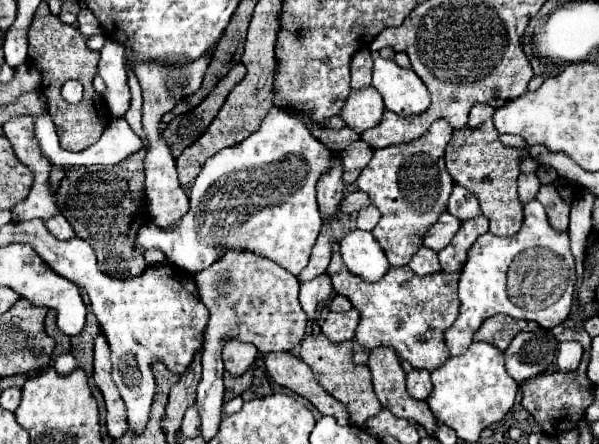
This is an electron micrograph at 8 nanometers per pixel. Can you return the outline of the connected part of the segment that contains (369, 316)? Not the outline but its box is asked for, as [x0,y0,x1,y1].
[326,242,458,372]

